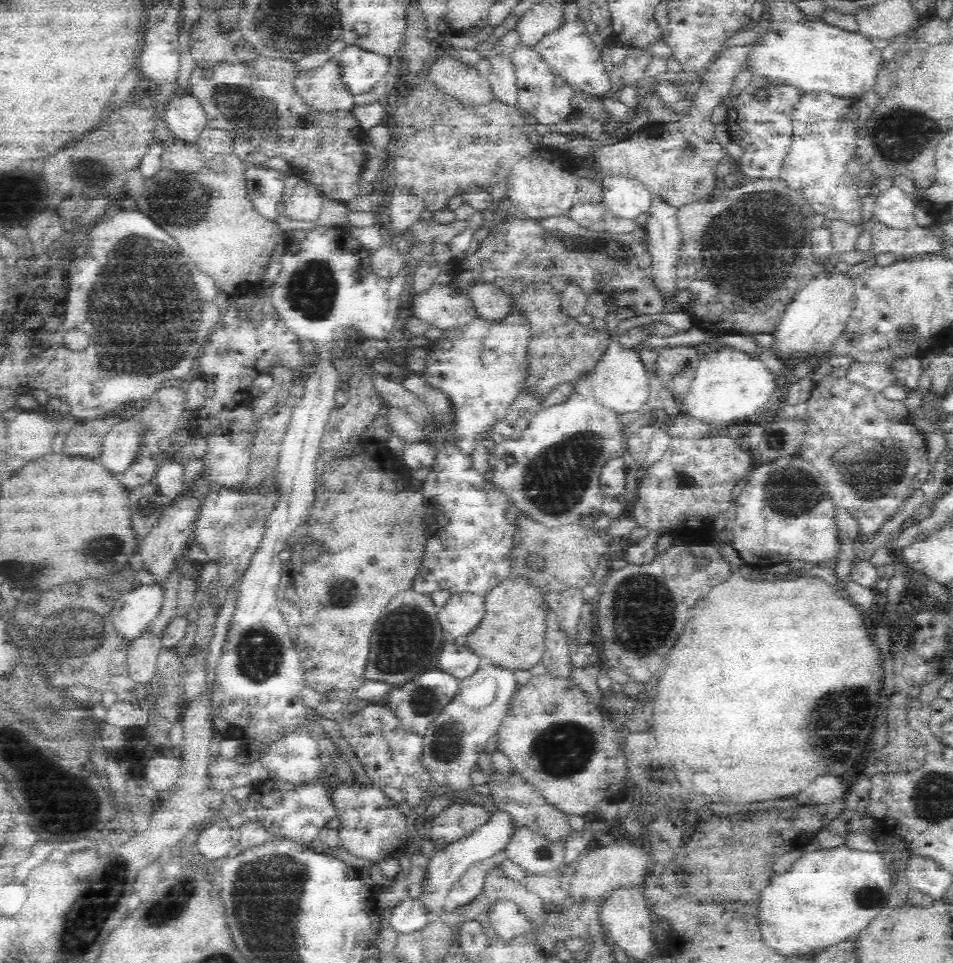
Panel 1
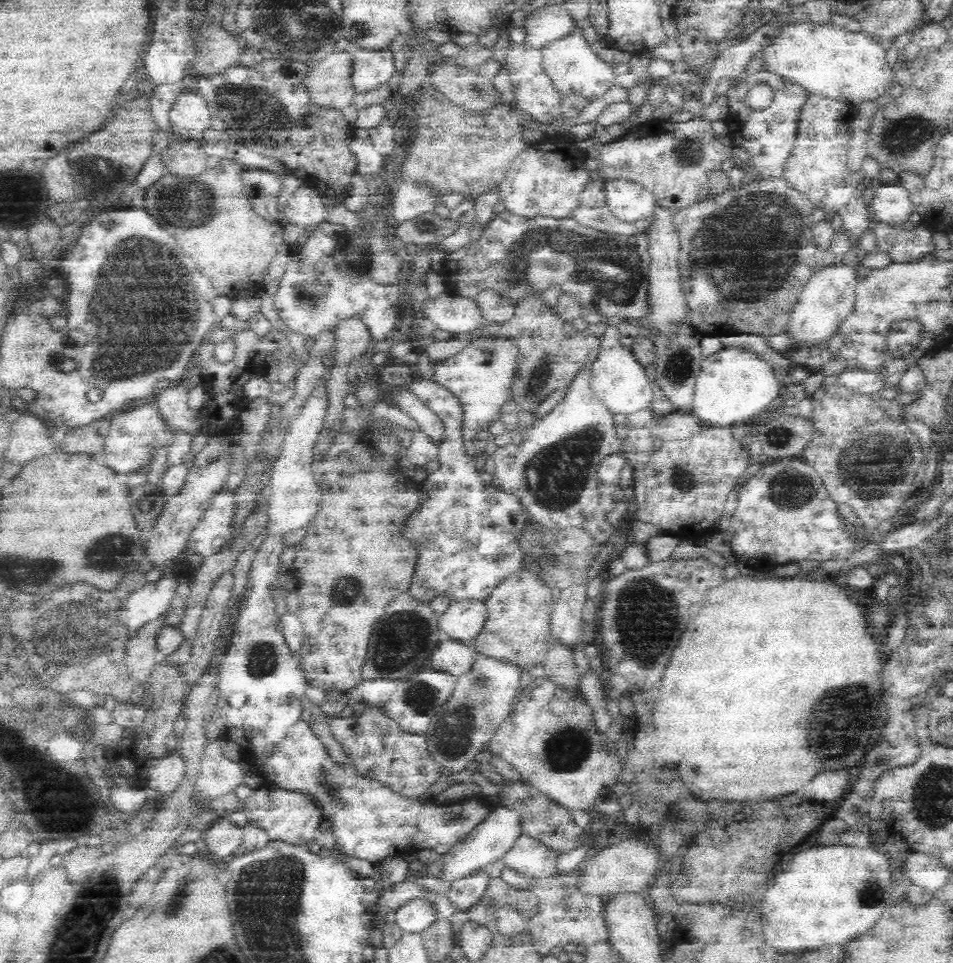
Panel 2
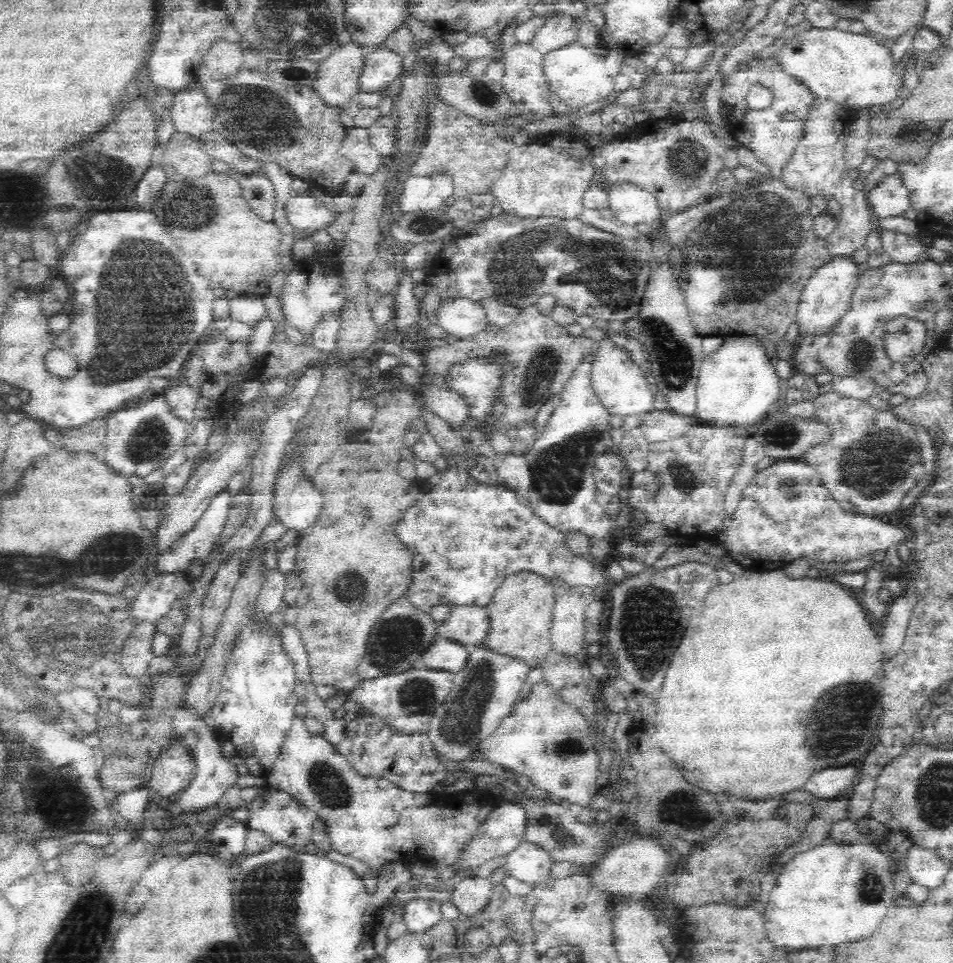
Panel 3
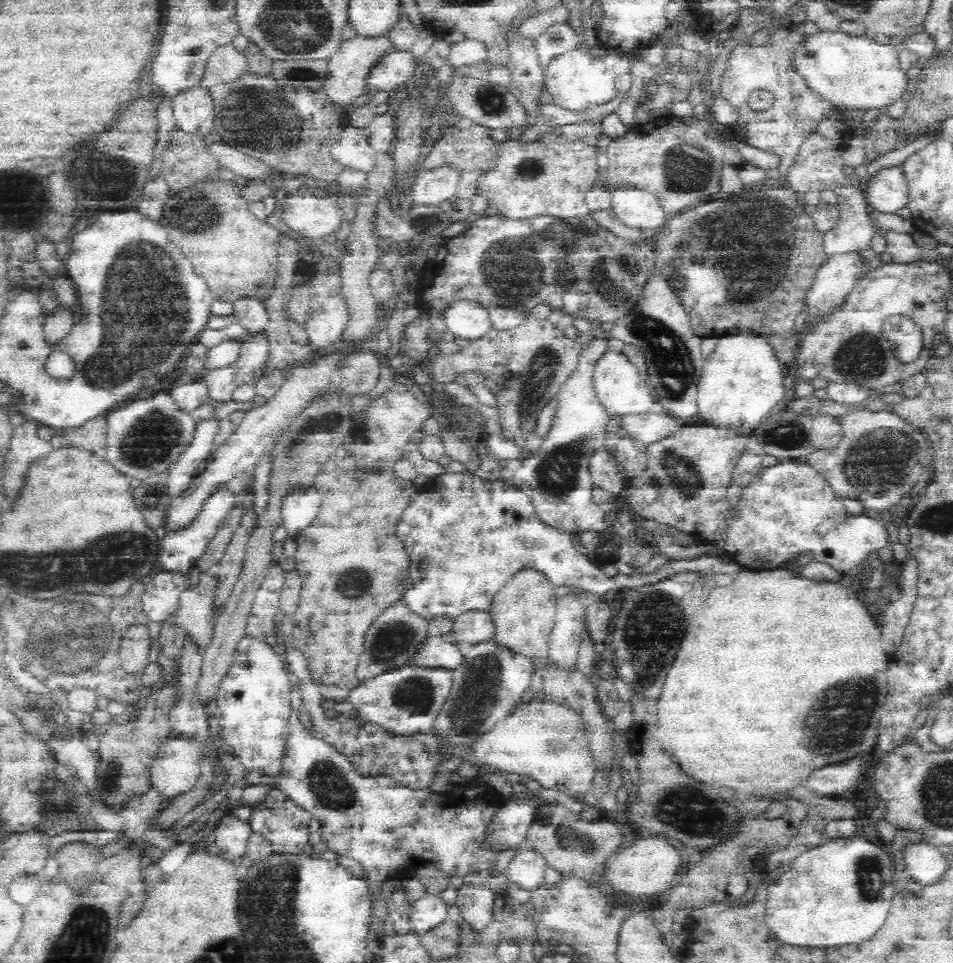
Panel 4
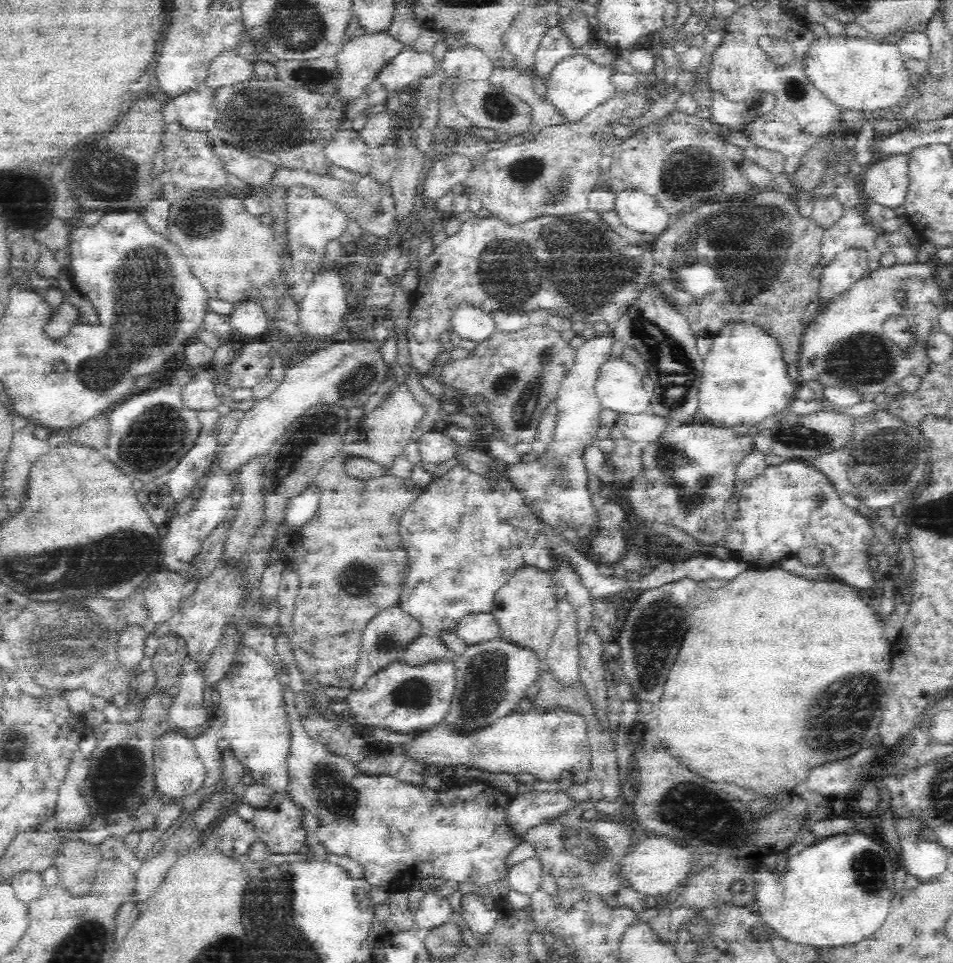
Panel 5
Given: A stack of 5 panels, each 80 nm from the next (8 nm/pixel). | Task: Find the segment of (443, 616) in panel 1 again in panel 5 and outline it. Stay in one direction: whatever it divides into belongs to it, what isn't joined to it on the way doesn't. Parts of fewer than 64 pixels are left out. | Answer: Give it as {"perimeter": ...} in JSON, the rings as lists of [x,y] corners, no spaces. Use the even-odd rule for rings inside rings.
{"perimeter":[[[491,612],[468,613],[456,625],[455,633],[469,647],[488,642],[499,636],[497,622]]]}

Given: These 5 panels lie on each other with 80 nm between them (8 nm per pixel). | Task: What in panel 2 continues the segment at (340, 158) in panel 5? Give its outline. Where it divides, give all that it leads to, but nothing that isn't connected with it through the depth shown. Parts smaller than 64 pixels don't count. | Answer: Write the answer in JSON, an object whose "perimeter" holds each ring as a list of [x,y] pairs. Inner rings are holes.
{"perimeter":[[[355,130],[355,138],[352,140],[351,149],[352,152],[355,152],[356,160],[359,161],[358,166],[356,166],[358,173],[369,176],[383,173],[383,166],[387,158],[376,150],[368,130]]]}

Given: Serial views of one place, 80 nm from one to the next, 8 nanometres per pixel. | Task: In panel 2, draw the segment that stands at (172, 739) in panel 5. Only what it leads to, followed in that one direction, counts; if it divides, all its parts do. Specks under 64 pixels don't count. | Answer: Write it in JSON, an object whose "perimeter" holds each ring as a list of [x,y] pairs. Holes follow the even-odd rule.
{"perimeter":[[[178,750],[159,759],[152,759],[147,768],[146,786],[160,795],[174,792],[184,776],[184,759]]]}

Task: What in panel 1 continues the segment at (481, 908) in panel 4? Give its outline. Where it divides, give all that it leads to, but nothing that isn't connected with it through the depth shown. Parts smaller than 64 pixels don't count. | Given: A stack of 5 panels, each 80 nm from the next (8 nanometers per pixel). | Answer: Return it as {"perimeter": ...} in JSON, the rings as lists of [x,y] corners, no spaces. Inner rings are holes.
{"perimeter":[[[474,861],[468,865],[464,874],[456,882],[453,882],[450,894],[445,900],[445,909],[451,911],[470,904],[482,892],[487,872],[487,862]]]}

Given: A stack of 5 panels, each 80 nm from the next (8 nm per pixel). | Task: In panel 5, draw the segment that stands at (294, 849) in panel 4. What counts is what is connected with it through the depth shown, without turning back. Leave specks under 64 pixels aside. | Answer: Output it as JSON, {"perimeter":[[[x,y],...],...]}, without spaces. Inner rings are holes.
{"perimeter":[[[274,793],[264,808],[255,809],[251,823],[255,836],[266,843],[274,854],[296,854],[306,844],[306,829],[302,824],[304,811],[296,806],[288,794]]]}

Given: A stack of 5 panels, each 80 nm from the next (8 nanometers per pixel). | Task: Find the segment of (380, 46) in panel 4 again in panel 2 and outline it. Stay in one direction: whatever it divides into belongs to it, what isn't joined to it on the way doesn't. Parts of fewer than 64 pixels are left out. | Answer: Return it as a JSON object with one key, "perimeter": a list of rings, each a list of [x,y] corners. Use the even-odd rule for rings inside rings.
{"perimeter":[[[347,50],[344,52],[334,51],[306,71],[301,85],[316,106],[341,111],[353,102],[352,97],[356,92],[353,91],[351,80],[349,80],[351,75],[350,53]]]}

